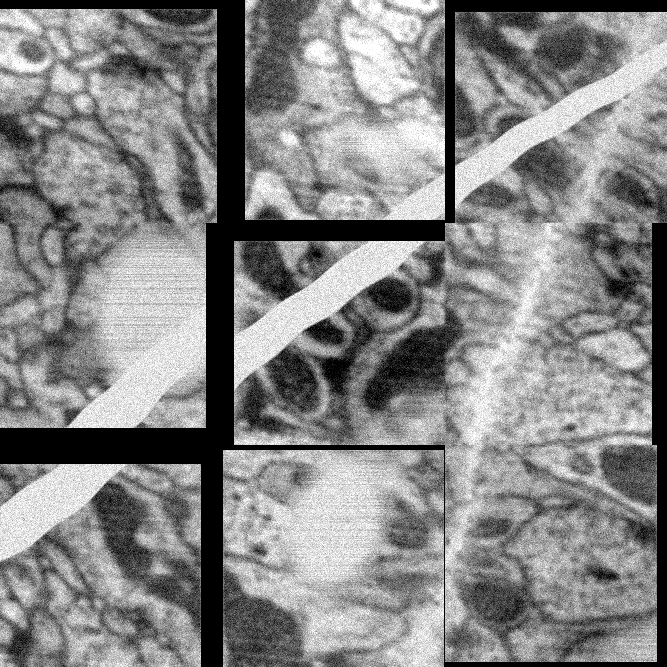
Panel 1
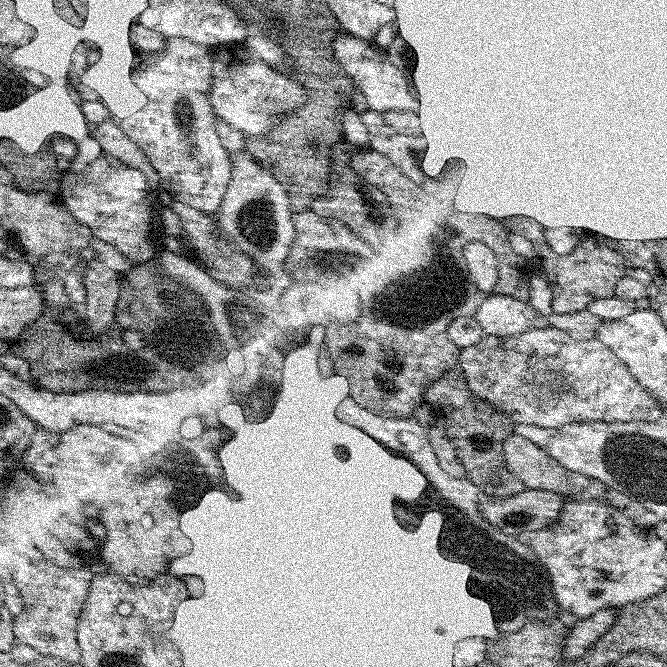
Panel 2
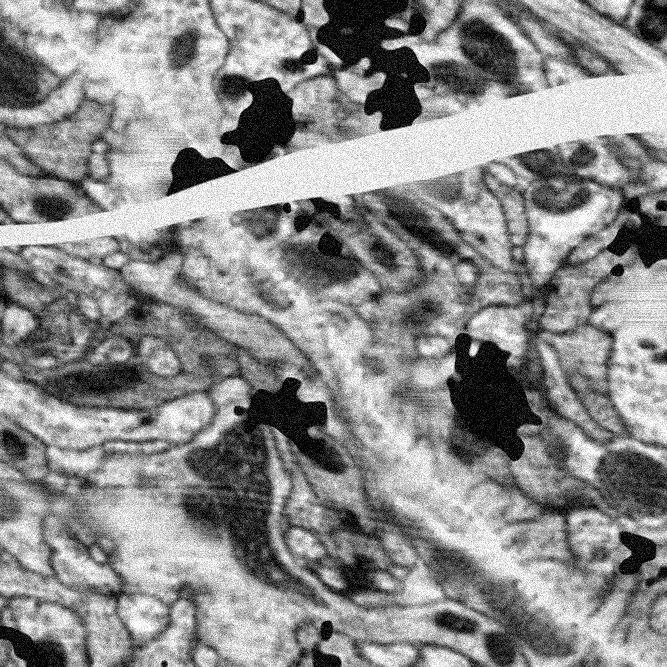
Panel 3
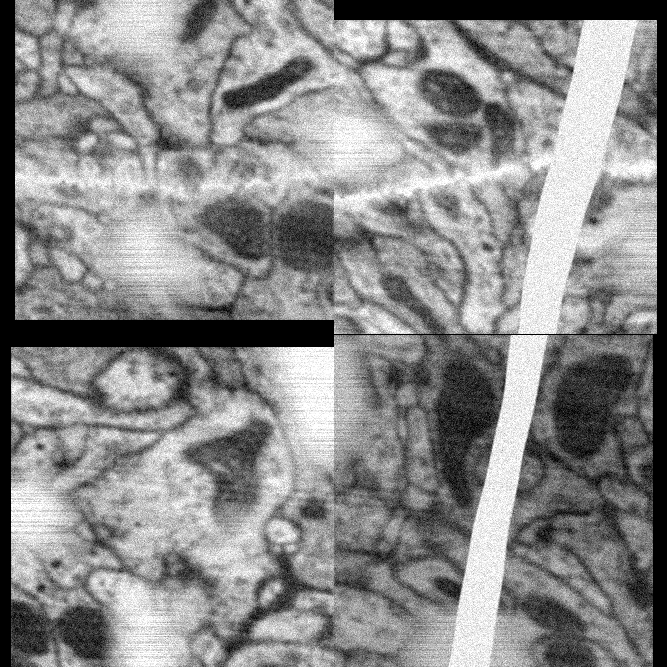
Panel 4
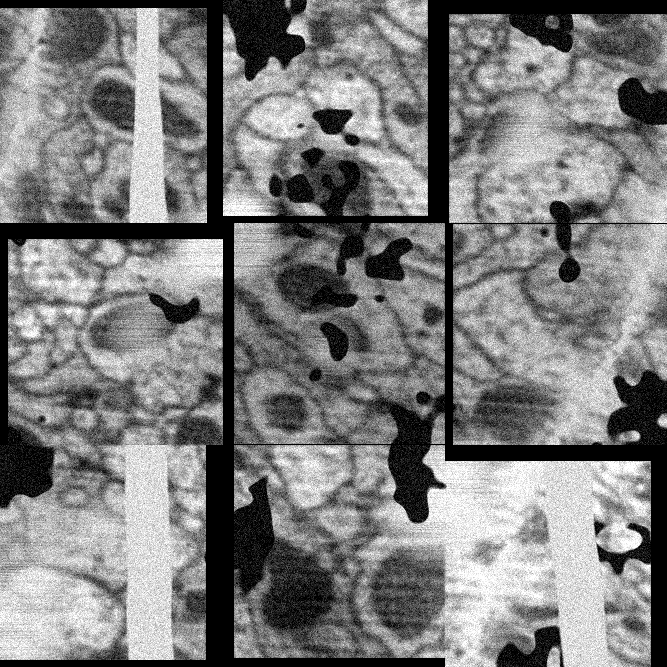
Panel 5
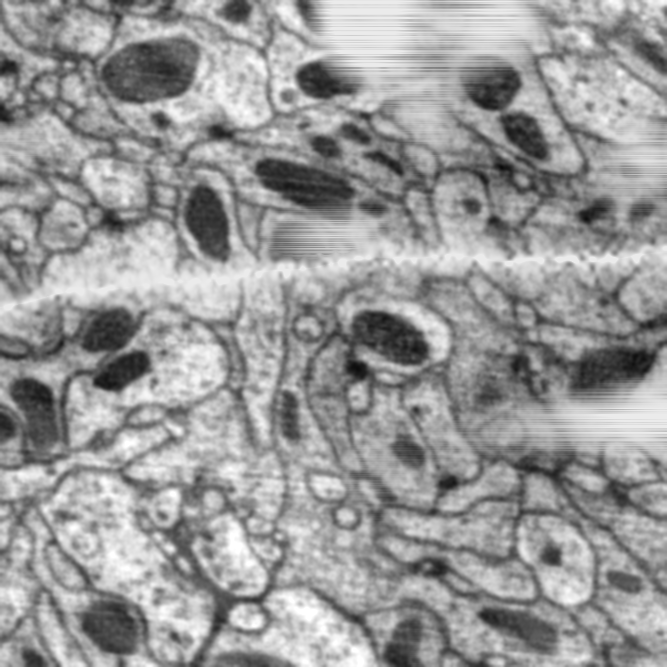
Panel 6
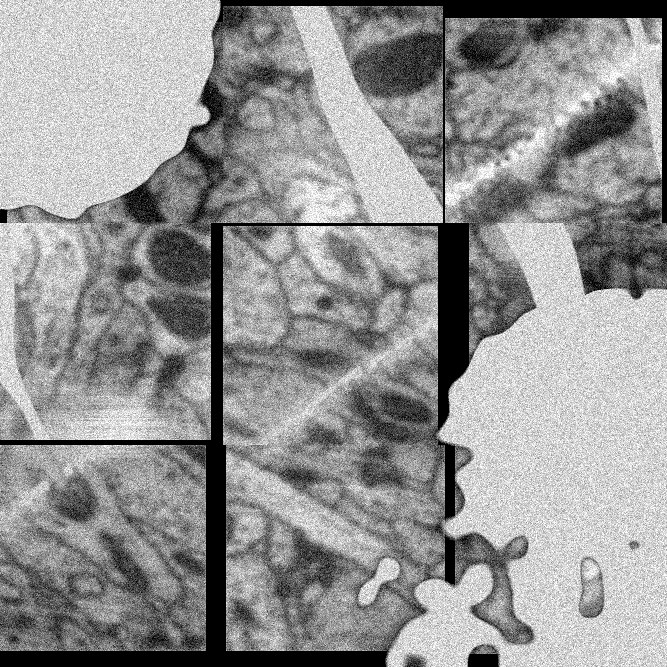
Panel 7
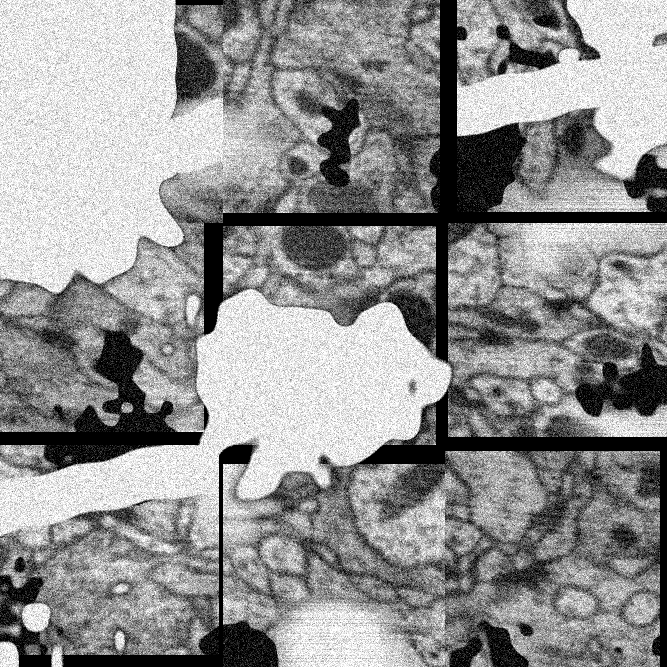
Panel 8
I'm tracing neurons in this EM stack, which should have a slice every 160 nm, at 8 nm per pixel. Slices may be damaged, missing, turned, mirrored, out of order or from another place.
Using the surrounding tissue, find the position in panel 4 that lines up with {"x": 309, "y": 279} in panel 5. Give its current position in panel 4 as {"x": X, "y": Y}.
{"x": 445, "y": 84}

